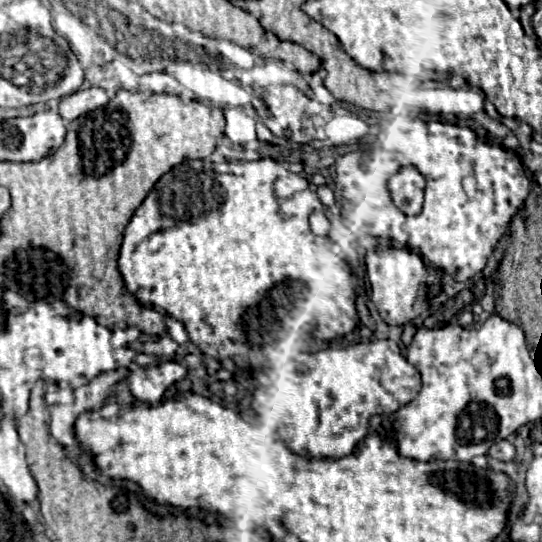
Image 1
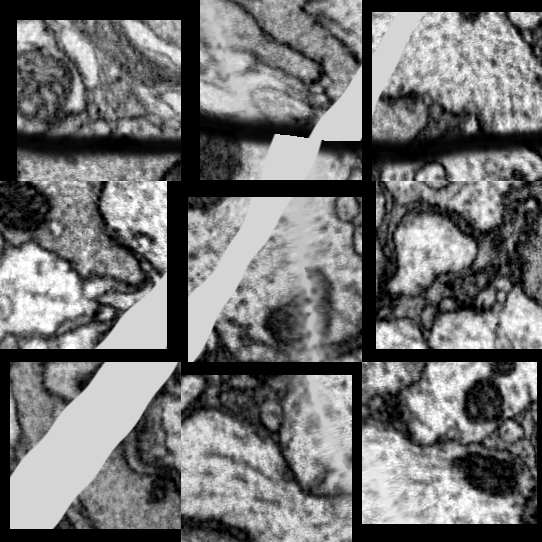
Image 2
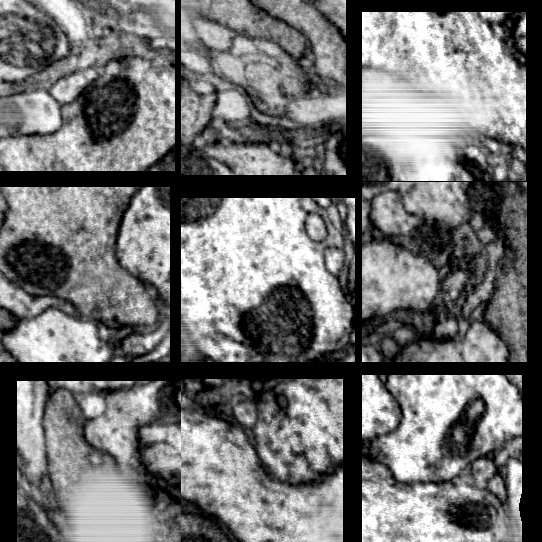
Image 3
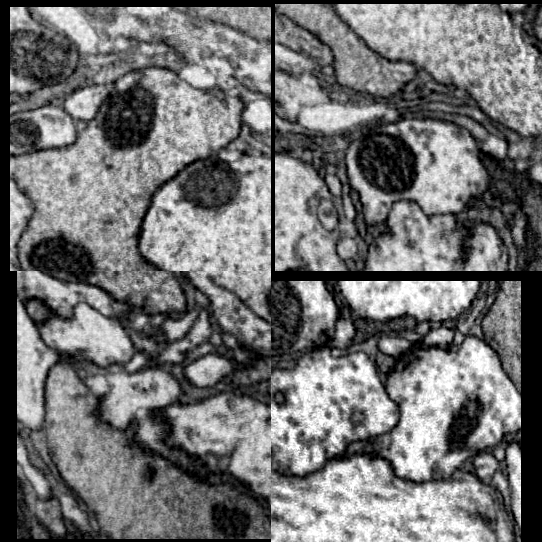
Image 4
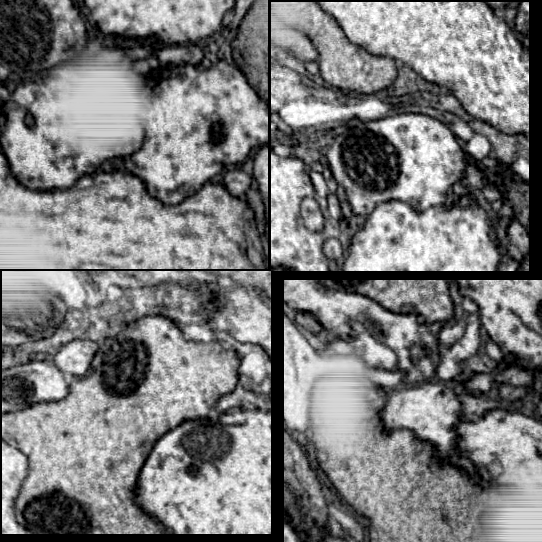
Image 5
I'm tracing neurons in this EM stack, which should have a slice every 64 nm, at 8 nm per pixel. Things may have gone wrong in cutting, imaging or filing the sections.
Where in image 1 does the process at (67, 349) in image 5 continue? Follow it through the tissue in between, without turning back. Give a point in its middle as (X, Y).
(82, 102)

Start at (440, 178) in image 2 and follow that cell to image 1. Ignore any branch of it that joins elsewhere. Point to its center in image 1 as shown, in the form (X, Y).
(407, 188)

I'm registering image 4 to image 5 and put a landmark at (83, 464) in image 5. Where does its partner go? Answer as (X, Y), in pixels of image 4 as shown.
(90, 208)

